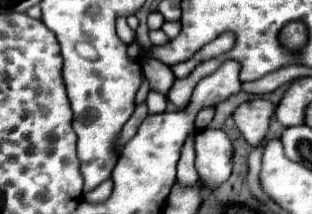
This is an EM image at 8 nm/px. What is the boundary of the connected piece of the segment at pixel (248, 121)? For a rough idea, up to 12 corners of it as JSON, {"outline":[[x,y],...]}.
{"outline":[[252,99],[234,111],[234,121],[252,147],[268,133],[274,103]]}

